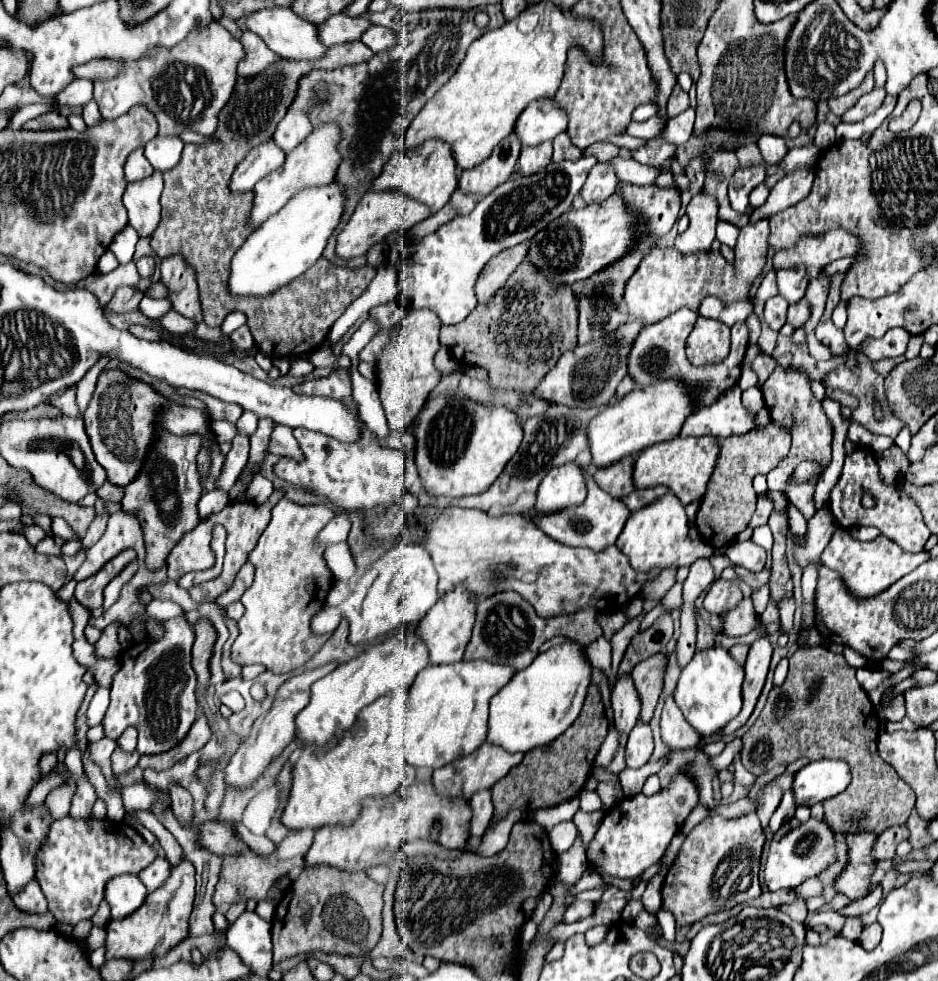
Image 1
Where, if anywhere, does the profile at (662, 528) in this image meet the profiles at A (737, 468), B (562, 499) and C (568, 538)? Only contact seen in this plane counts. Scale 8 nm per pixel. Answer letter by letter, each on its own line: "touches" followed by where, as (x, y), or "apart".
A: touches (708, 544)
B: apart
C: touches (623, 527)

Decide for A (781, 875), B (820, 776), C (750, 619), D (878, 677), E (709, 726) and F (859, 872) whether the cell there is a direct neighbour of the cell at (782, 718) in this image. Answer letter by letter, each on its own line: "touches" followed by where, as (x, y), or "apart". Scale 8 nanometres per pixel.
A: touches (828, 825)
B: touches (848, 769)
C: apart
D: touches (860, 682)
E: apart
F: touches (865, 831)

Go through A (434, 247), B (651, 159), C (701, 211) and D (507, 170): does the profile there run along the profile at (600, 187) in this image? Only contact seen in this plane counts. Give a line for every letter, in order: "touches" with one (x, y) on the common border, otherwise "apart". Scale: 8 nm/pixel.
A: touches (586, 176)
B: apart
C: apart
D: apart

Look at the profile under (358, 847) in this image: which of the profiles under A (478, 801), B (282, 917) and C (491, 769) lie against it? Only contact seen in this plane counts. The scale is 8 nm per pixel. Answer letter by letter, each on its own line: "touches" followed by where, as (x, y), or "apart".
A: touches (470, 818)
B: touches (335, 867)
C: touches (446, 796)

